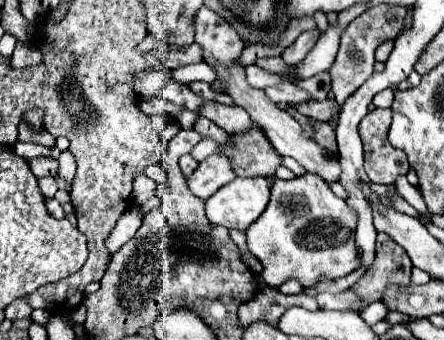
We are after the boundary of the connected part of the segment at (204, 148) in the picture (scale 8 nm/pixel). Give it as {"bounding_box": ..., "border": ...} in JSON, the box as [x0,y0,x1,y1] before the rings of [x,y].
{"bounding_box":[191,136,219,162],"border":[[[205,136],[199,144],[197,144],[197,148],[191,152],[191,156],[197,160],[197,162],[201,162],[205,156],[209,156],[209,154],[213,154],[215,150],[219,148],[219,144],[215,144],[209,136]]]}

